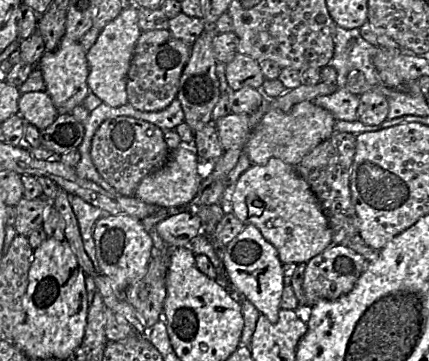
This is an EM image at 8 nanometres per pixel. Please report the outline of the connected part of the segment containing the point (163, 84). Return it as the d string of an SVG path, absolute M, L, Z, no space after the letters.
M165 30L143 31L138 38L127 75L128 103L143 112L167 108L177 98L182 72L189 61L191 46Z

